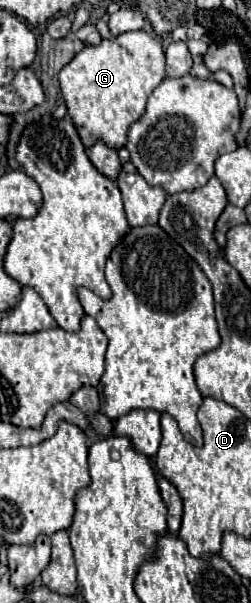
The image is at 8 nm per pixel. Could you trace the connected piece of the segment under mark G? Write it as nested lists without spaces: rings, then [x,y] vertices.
[[[135,30],[135,32],[125,32],[113,38],[103,38],[101,44],[93,46],[87,44],[59,74],[59,84],[61,92],[67,104],[67,112],[83,140],[85,146],[91,146],[95,140],[103,140],[111,148],[121,148],[127,142],[127,128],[131,122],[141,118],[145,110],[145,102],[149,94],[163,82],[165,78],[165,54],[163,46],[157,40],[157,36],[145,32],[145,30]]]

